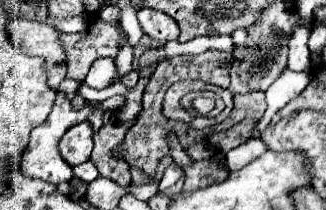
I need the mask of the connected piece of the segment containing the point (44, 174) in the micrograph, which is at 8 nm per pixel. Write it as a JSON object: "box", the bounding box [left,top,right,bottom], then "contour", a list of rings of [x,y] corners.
{"box":[21,92,93,184],"contour":[[[59,92],[59,94],[57,94],[57,100],[55,100],[55,108],[53,108],[49,120],[31,132],[31,142],[29,142],[27,152],[25,152],[25,156],[23,156],[21,170],[23,170],[27,176],[39,178],[39,180],[45,180],[45,182],[51,182],[51,184],[69,182],[69,180],[73,178],[73,172],[71,172],[71,166],[65,164],[65,162],[61,160],[59,150],[57,150],[57,144],[59,144],[61,136],[63,136],[63,134],[65,134],[73,124],[83,122],[91,112],[93,112],[91,106],[85,106],[83,110],[75,112],[75,110],[71,108],[71,102],[65,98],[65,94]]]}

